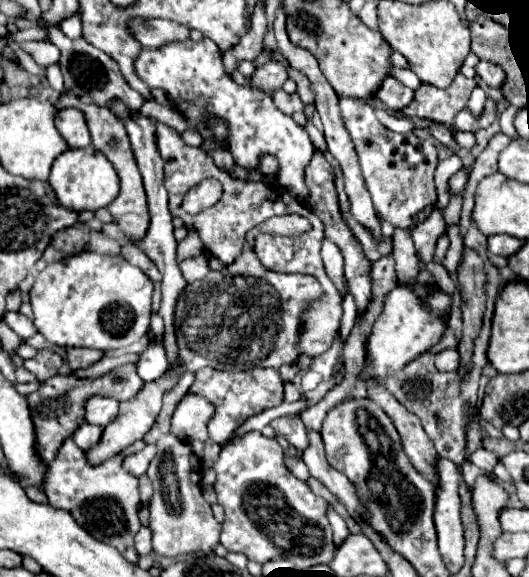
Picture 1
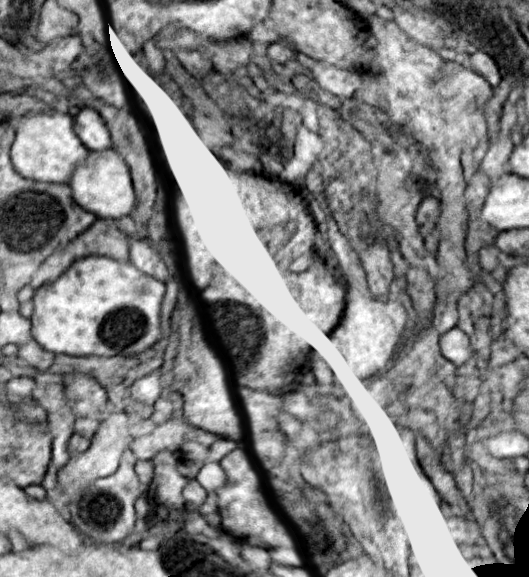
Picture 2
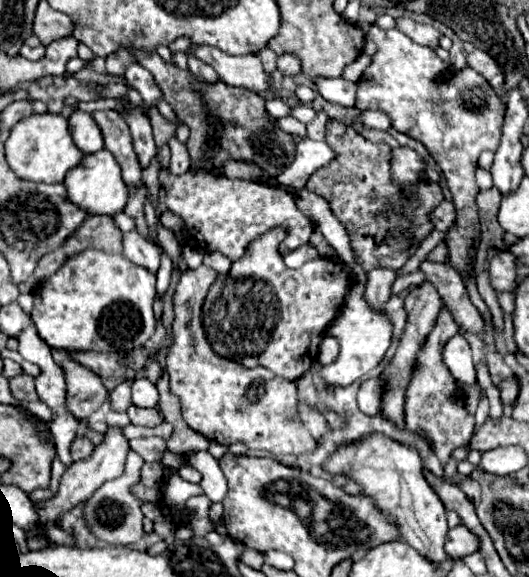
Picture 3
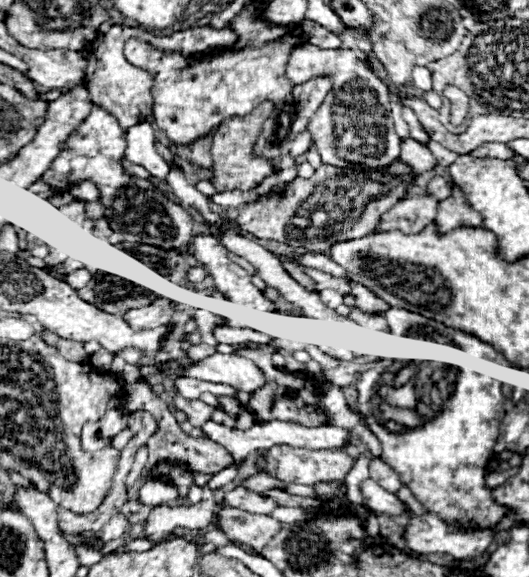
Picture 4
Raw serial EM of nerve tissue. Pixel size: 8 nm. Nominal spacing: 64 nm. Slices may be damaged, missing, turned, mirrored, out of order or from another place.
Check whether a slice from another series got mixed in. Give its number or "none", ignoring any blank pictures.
4

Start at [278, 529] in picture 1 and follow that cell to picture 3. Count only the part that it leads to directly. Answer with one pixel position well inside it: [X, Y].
[271, 506]

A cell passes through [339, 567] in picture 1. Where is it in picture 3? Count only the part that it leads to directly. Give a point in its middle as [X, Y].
[390, 562]

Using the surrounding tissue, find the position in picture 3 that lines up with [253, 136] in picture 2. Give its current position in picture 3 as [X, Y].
[253, 144]

